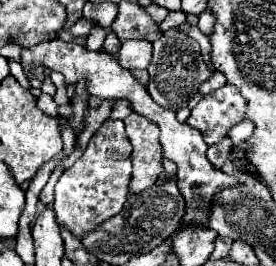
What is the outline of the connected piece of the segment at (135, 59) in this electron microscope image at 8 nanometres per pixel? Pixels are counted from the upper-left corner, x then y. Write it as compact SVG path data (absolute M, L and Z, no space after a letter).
M131 39L131 41L123 41L117 59L125 69L147 69L151 57L153 57L151 41Z

